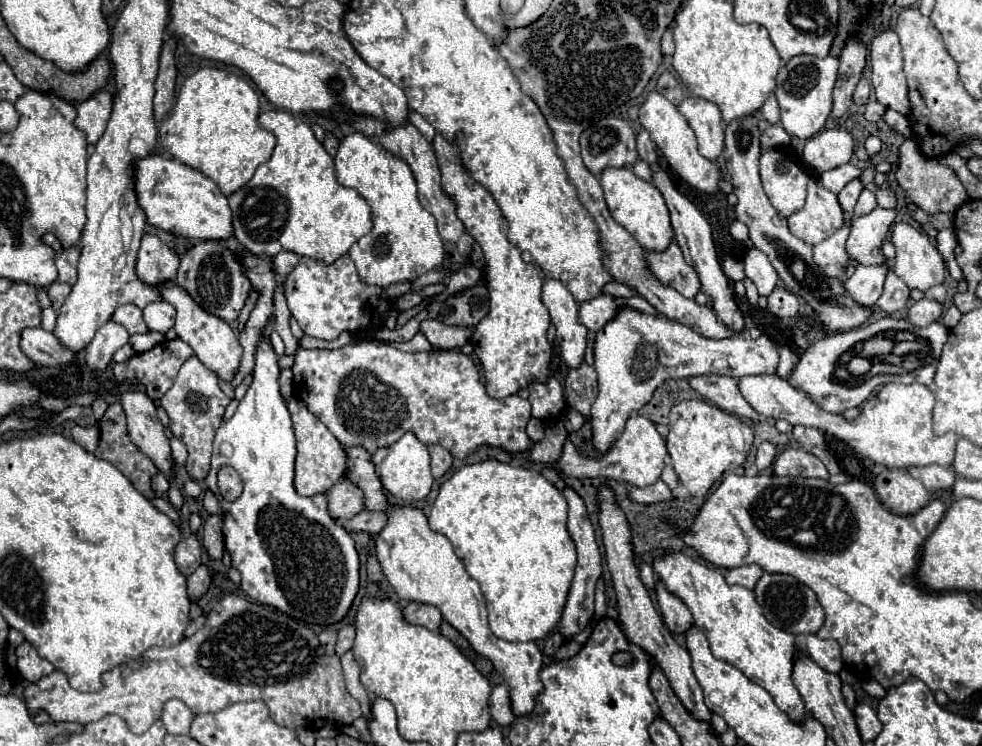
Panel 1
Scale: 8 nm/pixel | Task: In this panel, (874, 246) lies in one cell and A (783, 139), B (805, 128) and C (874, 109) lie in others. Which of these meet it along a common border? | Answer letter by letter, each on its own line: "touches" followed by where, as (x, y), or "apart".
A: apart
B: apart
C: apart

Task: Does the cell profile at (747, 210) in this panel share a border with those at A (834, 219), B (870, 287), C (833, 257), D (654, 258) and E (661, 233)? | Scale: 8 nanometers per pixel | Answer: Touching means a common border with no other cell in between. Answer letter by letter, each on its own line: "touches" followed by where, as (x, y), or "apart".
A: touches (794, 234)
B: touches (852, 297)
C: touches (820, 268)
D: apart
E: apart

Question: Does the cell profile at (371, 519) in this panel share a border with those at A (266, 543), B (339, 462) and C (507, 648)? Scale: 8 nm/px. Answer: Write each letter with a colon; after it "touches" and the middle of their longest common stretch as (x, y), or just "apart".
A: touches (346, 528)
B: apart
C: touches (379, 510)

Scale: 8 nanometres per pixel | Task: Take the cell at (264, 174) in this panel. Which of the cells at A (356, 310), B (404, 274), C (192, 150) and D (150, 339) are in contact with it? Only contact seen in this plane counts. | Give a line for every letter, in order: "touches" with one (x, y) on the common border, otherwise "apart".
A: touches (322, 259)
B: touches (360, 196)
C: touches (263, 162)
D: apart

